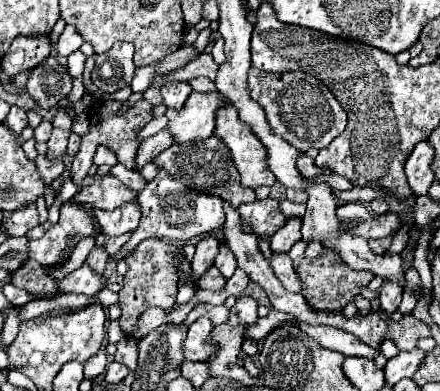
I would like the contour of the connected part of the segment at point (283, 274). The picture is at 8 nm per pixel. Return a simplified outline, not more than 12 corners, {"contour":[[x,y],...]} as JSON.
{"contour":[[272,254],[270,266],[282,286],[300,292],[288,254]]}

